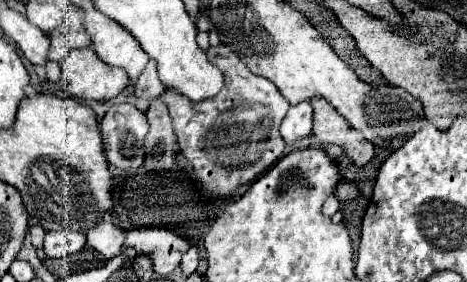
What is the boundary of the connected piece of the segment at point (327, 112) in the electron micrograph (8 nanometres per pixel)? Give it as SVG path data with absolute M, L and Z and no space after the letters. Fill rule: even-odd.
M315 97L311 105L315 109L315 139L319 143L339 145L343 153L353 161L353 165L365 167L375 155L375 147L359 131L351 129L349 123L327 101Z

